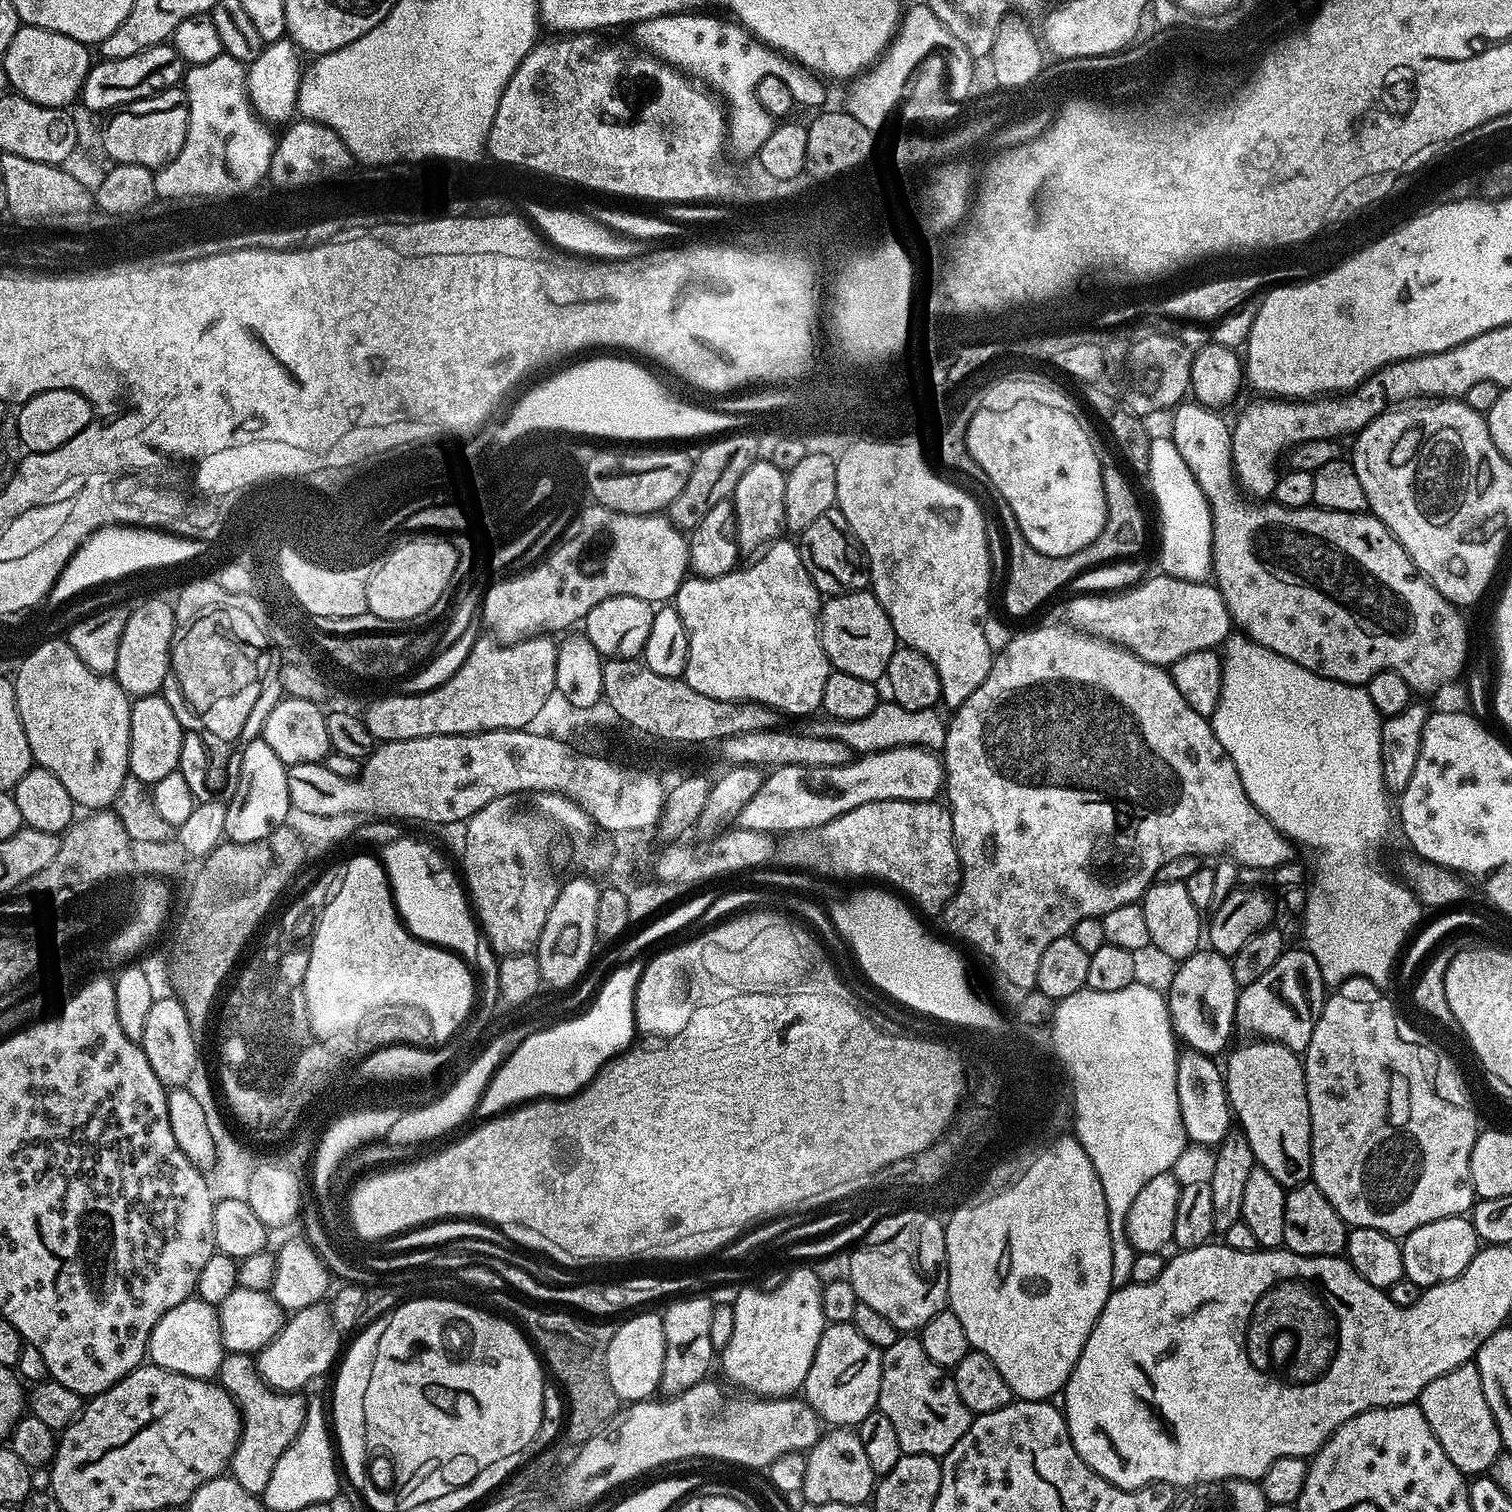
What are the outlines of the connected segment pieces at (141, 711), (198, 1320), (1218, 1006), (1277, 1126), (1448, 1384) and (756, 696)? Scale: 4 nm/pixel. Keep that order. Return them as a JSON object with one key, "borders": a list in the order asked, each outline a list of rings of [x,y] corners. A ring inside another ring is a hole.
{"borders":[[[[163,695],[141,696],[130,704],[130,740],[128,742],[128,770],[144,785],[157,784],[166,774],[180,767],[180,751],[186,739],[186,732],[180,729],[176,712],[163,700]]],[[[185,1298],[170,1310],[166,1310],[148,1334],[147,1359],[155,1367],[164,1368],[168,1372],[197,1378],[212,1378],[219,1373],[225,1355],[226,1349],[220,1340],[217,1309],[199,1298]]],[[[1211,950],[1193,952],[1176,964],[1172,984],[1166,991],[1168,1018],[1172,1021],[1173,1033],[1183,1043],[1185,1040],[1193,1053],[1211,1057],[1215,1057],[1216,1052],[1223,1053],[1229,1047],[1228,1039],[1236,1024],[1237,995],[1238,987],[1229,957]]],[[[1260,1038],[1252,1043],[1256,1044],[1244,1044],[1236,1049],[1233,1047],[1227,1053],[1228,1069],[1225,1067],[1222,1073],[1228,1103],[1235,1119],[1240,1119],[1240,1124],[1244,1127],[1242,1135],[1249,1142],[1255,1163],[1266,1169],[1269,1177],[1275,1183],[1284,1185],[1285,1189],[1298,1188],[1309,1183],[1312,1174],[1312,1127],[1304,1085],[1304,1065],[1297,1053],[1275,1040]]],[[[1469,1362],[1434,1378],[1420,1391],[1418,1403],[1446,1458],[1463,1474],[1482,1474],[1502,1455],[1500,1428],[1482,1394],[1480,1372]]],[[[777,538],[745,568],[736,566],[721,576],[685,578],[674,597],[674,607],[688,635],[688,657],[682,679],[698,694],[731,704],[760,704],[788,716],[808,716],[822,705],[822,690],[830,671],[828,656],[820,644],[818,617],[822,596],[812,585],[813,577],[800,561],[795,543]]]]}

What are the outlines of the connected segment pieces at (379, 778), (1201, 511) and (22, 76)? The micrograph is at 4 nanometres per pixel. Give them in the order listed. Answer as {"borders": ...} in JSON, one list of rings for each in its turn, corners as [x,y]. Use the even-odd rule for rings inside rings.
{"borders":[[[[427,736],[381,743],[363,761],[364,769],[357,780],[347,780],[323,768],[325,765],[320,762],[293,764],[288,768],[288,798],[291,807],[309,814],[338,816],[368,814],[371,807],[375,806],[380,807],[382,812],[395,812],[397,821],[423,822],[428,814],[440,814],[440,790],[442,798],[450,796],[450,786],[446,784],[448,772],[456,782],[456,770],[462,764],[458,764],[456,756],[452,756],[454,742],[456,736]]],[[[1167,435],[1151,441],[1149,446],[1149,468],[1146,473],[1156,508],[1160,511],[1160,554],[1158,564],[1180,564],[1186,559],[1187,548],[1200,548],[1191,557],[1190,564],[1212,566],[1212,509],[1209,500],[1198,486],[1190,466],[1182,462],[1178,446]]],[[[22,24],[19,30],[15,32],[10,46],[2,54],[2,60],[4,60],[2,70],[7,75],[9,87],[16,88],[15,91],[19,95],[47,108],[66,108],[74,102],[72,100],[77,96],[78,92],[81,92],[84,80],[88,76],[88,71],[92,65],[89,52],[91,51],[87,45],[70,38],[68,35]]]]}

